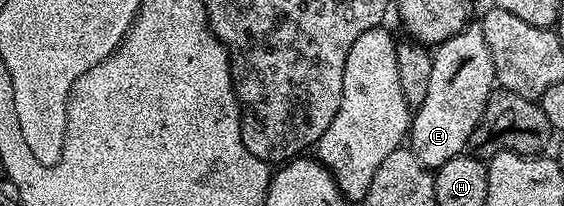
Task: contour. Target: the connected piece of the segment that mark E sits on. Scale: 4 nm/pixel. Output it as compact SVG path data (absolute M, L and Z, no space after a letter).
M477 22L470 23L459 34L436 45L432 58L427 98L423 98L421 105L412 113L407 144L425 168L436 170L443 166L443 162L451 162L451 158L462 155L470 147L473 132L487 106L487 98L493 93L497 75L491 62L491 50L487 50L487 38L483 38L483 30Z

